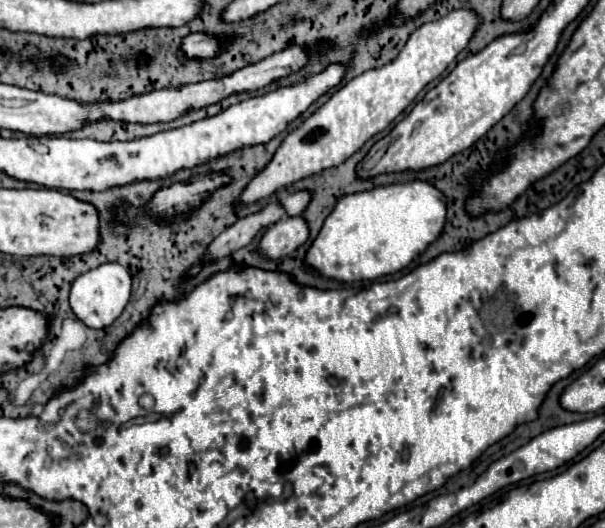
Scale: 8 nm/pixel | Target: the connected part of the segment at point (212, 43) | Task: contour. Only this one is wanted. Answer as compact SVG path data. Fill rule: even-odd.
M205 33L187 35L187 39L183 39L181 51L183 51L189 59L207 59L207 57L215 57L215 55L219 53L219 41L215 41L213 37L205 35Z

